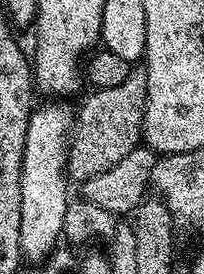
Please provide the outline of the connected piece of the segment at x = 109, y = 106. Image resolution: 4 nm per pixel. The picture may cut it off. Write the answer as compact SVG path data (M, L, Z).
M130 72L127 80L116 88L94 89L89 93L93 94L87 95L81 107L75 110L68 139L65 168L68 177L77 184L91 180L91 176L99 176L99 172L107 172L107 168L115 168L123 156L137 149L145 125L147 84L144 73Z

